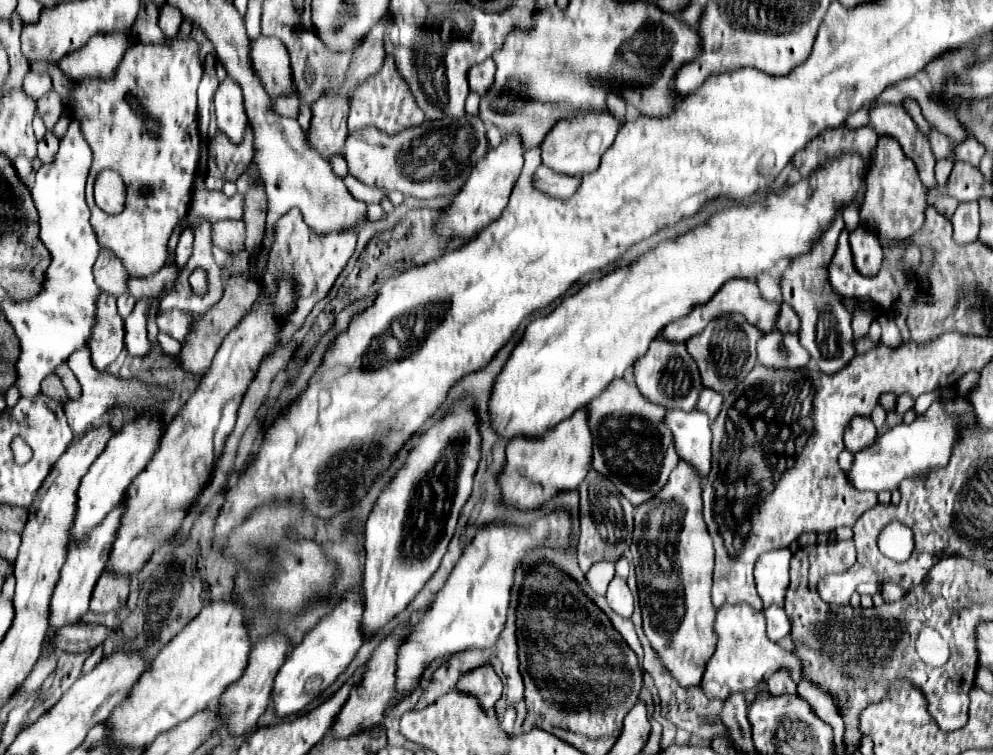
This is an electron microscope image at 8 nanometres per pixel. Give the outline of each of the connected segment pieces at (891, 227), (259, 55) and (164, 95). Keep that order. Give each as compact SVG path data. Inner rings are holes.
M882 135L874 151L872 171L866 177L866 193L862 201L860 221L872 225L880 233L880 241L884 245L888 241L912 237L912 233L916 233L924 223L926 207L928 207L926 187L918 179L914 163L904 155L900 143L894 137Z
M260 35L250 41L250 63L270 97L292 95L292 69L280 39Z
M172 39L168 45L134 45L126 51L122 63L118 65L116 69L116 75L112 79L82 79L76 89L74 89L74 103L66 107L66 113L74 113L76 119L80 119L80 127L82 127L82 133L84 133L84 139L86 143L90 145L92 153L94 153L94 161L92 161L92 169L90 169L90 175L88 175L88 187L86 187L86 201L88 201L88 207L92 211L92 225L96 229L96 235L98 235L98 241L102 247L108 247L112 249L122 261L124 261L124 267L128 271L130 277L150 277L154 275L156 271L160 271L160 267L164 265L166 261L166 255L168 255L168 239L176 227L176 223L182 219L182 215L188 211L188 205L190 205L190 199L192 199L192 183L194 183L194 173L196 173L196 165L198 165L198 157L200 157L200 131L198 131L198 113L196 113L196 89L198 89L198 83L204 75L204 65L202 61L198 59L198 45L192 41L192 39ZM102 169L112 169L116 173L120 173L122 181L126 183L126 209L118 215L104 215L102 219L98 219L98 215L102 211L98 211L98 205L94 203L94 197L92 197L92 181L96 179L96 175L102 171ZM140 187L148 187L150 189L150 195L148 197L140 197Z

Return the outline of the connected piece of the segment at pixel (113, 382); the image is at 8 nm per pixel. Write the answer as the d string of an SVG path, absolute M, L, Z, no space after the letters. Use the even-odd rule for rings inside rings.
M78 349L76 353L72 353L72 357L68 357L70 361L70 369L74 371L74 375L78 377L80 385L82 385L82 399L80 403L68 403L66 405L66 413L68 413L68 419L70 419L70 429L74 433L84 433L86 427L98 419L104 411L110 411L112 407L118 407L118 405L132 405L136 401L148 401L150 393L154 393L154 385L150 383L144 383L140 379L120 379L120 377L114 377L106 371L98 371L94 365L92 365L92 359L90 359L90 349Z

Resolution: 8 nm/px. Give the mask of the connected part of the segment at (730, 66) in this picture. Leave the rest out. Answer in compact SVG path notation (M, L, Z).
M708 1L698 33L704 39L704 53L698 59L682 65L676 73L674 89L680 95L694 93L710 75L728 73L740 67L758 67L768 73L788 73L788 69L792 69L788 67L788 53L782 53L776 41L778 37L772 37L776 33L744 33L744 29L732 29L732 13L714 15L714 1Z

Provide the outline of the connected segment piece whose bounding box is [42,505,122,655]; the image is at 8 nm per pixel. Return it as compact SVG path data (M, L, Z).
M122 505L118 509L114 509L104 519L104 523L98 525L84 541L76 541L68 549L66 563L60 571L60 581L58 581L58 585L54 589L54 595L52 595L52 601L50 601L48 631L46 631L46 639L44 639L44 645L42 645L42 655L60 655L62 649L56 647L58 633L68 625L78 625L82 621L82 617L88 613L90 595L94 591L96 581L100 579L100 575L104 571L104 559L108 557L108 549L112 547L112 537L116 533L116 525L120 523L120 513L122 513Z

